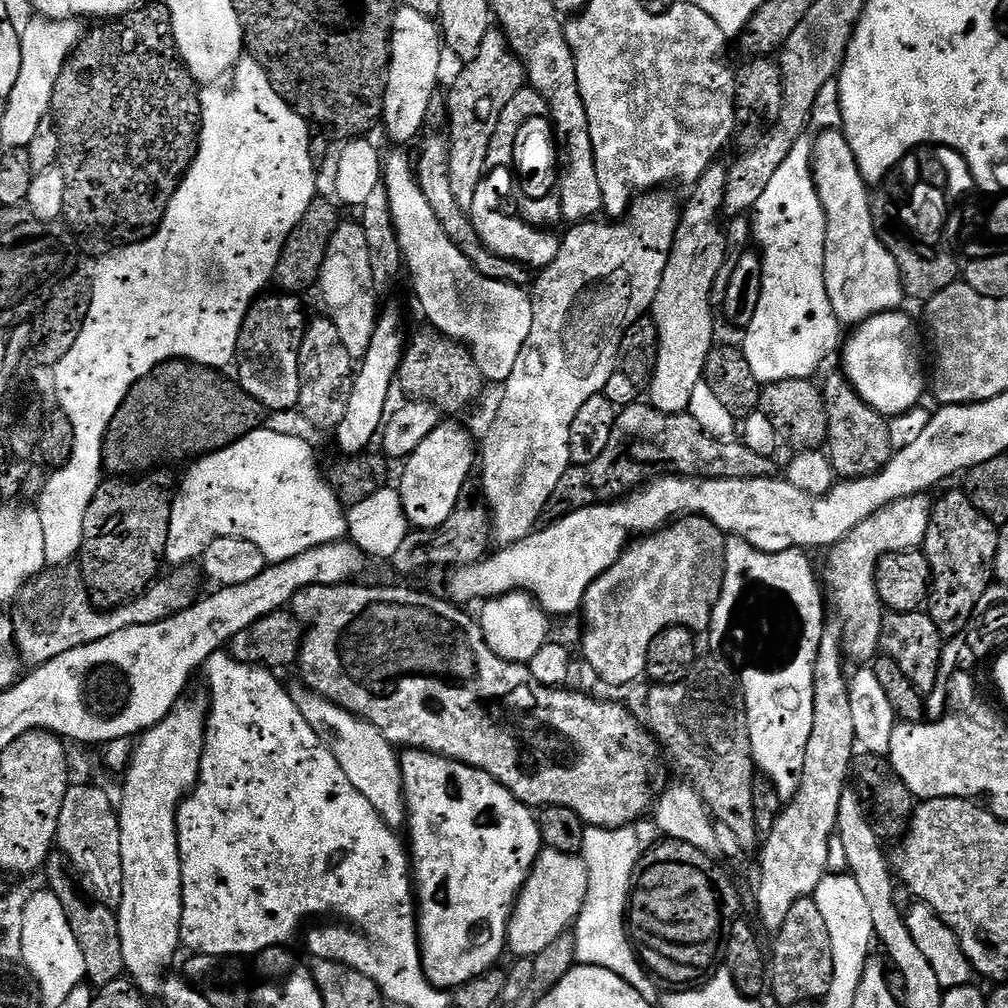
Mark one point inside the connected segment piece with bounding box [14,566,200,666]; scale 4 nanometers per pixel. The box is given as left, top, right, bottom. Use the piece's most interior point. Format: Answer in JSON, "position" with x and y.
{"position":[55,614]}

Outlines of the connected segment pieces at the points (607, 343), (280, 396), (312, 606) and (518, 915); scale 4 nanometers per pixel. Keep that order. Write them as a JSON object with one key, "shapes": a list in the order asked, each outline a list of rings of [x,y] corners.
{"shapes":[[[[653,190],[643,193],[633,200],[630,215],[623,222],[608,222],[612,224],[573,223],[568,228],[569,232],[563,233],[558,258],[554,258],[554,262],[535,277],[534,287],[530,292],[532,302],[530,334],[527,342],[522,346],[522,354],[518,358],[518,362],[514,362],[514,370],[510,374],[510,378],[503,385],[504,401],[501,402],[500,409],[497,410],[496,417],[493,418],[492,425],[488,428],[488,437],[484,440],[484,450],[482,446],[482,462],[484,458],[484,492],[482,491],[482,496],[492,514],[491,539],[493,541],[501,540],[499,543],[504,546],[516,544],[519,540],[524,540],[537,531],[538,525],[541,523],[541,521],[539,522],[540,515],[542,517],[545,515],[550,502],[550,494],[554,494],[554,486],[558,486],[558,482],[562,482],[562,474],[566,474],[566,470],[573,465],[570,458],[570,426],[574,422],[574,414],[578,414],[578,410],[582,410],[582,405],[587,400],[603,393],[606,382],[610,382],[610,374],[616,365],[618,346],[622,346],[622,338],[626,334],[626,330],[630,330],[630,326],[634,326],[634,322],[638,322],[641,316],[651,309],[654,298],[658,294],[658,286],[662,282],[662,274],[666,270],[668,254],[672,251],[672,243],[680,225],[681,211],[681,201],[676,201],[668,190]]],[[[261,295],[252,301],[238,338],[235,375],[246,394],[250,394],[269,413],[288,412],[300,402],[300,347],[306,327],[304,304],[299,295]]],[[[345,582],[342,584],[326,584],[326,585],[310,585],[309,588],[303,588],[296,596],[292,598],[290,603],[291,611],[294,613],[297,620],[300,621],[304,627],[304,638],[300,641],[300,654],[298,657],[298,669],[300,668],[300,676],[303,687],[311,688],[312,691],[318,693],[320,696],[325,696],[330,702],[334,702],[338,706],[342,706],[346,711],[354,713],[355,716],[361,716],[366,722],[373,724],[377,730],[382,733],[388,741],[394,746],[399,746],[401,749],[407,750],[409,748],[423,748],[430,752],[435,752],[441,756],[446,756],[450,760],[457,760],[463,764],[470,765],[471,768],[477,768],[483,772],[488,772],[493,778],[500,783],[503,788],[509,788],[523,804],[529,806],[543,806],[546,804],[557,804],[558,806],[566,806],[570,810],[574,810],[574,814],[578,814],[583,818],[585,825],[592,825],[594,827],[602,828],[626,828],[635,825],[635,820],[643,814],[644,811],[649,811],[650,796],[648,800],[648,752],[652,752],[658,748],[657,741],[654,739],[651,731],[643,723],[640,724],[623,708],[620,704],[603,704],[600,700],[595,700],[592,696],[587,696],[584,692],[567,692],[567,687],[552,687],[550,685],[543,685],[534,678],[528,664],[515,664],[509,660],[498,658],[498,654],[494,654],[494,650],[490,650],[490,646],[484,641],[484,635],[480,629],[479,623],[475,619],[472,620],[467,616],[463,607],[457,606],[455,603],[449,602],[447,599],[439,600],[436,596],[427,596],[424,592],[415,592],[412,588],[363,588],[362,585],[356,584],[360,582]]],[[[544,848],[522,886],[516,905],[512,907],[512,917],[508,923],[507,951],[527,958],[541,954],[550,942],[575,925],[586,902],[587,893],[588,870],[581,857]]]]}

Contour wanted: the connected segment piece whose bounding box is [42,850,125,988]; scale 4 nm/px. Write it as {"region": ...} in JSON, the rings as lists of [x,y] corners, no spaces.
{"region":[[[53,850],[48,855],[48,861],[42,869],[42,876],[48,879],[47,891],[53,892],[58,902],[62,902],[62,910],[66,910],[70,930],[74,930],[74,938],[77,939],[85,959],[87,981],[93,987],[101,988],[114,980],[121,979],[125,973],[125,963],[122,959],[121,932],[118,930],[116,912],[93,900],[84,891],[76,869],[68,861],[67,856],[59,850]]]}

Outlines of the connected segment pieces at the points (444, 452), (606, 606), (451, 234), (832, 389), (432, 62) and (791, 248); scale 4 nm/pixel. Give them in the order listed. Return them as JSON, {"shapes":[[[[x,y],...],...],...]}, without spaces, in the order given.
{"shapes":[[[[442,420],[403,463],[397,491],[409,525],[419,531],[432,531],[446,522],[464,494],[464,484],[478,458],[471,434],[452,420]]],[[[682,516],[679,520],[671,521],[667,526],[661,528],[659,532],[653,532],[645,535],[643,538],[637,539],[635,542],[629,543],[624,553],[614,562],[614,566],[610,566],[610,570],[606,570],[602,573],[602,575],[588,587],[584,595],[584,607],[582,609],[582,647],[584,646],[585,662],[608,684],[632,684],[639,676],[640,678],[643,677],[647,666],[647,652],[650,650],[650,644],[654,642],[656,635],[668,628],[675,628],[677,626],[689,628],[692,632],[700,634],[710,626],[712,615],[714,614],[714,606],[722,594],[725,566],[726,534],[721,528],[714,526],[714,522],[710,522],[705,516]]],[[[447,139],[426,141],[420,148],[420,161],[418,159],[415,161],[414,171],[422,194],[426,194],[426,202],[430,202],[430,210],[434,210],[434,218],[438,218],[438,226],[446,230],[446,238],[450,238],[450,242],[454,242],[454,246],[462,250],[462,254],[475,266],[478,274],[491,280],[494,279],[494,274],[502,274],[506,266],[502,266],[498,262],[499,255],[486,247],[482,238],[478,238],[476,224],[471,220],[473,217],[466,210],[462,210],[462,206],[458,206],[454,198],[450,187],[450,154]]],[[[843,374],[830,377],[825,384],[822,384],[822,391],[828,415],[826,451],[837,477],[841,481],[857,480],[880,471],[881,467],[888,463],[890,456],[889,453],[884,453],[884,444],[876,440],[876,436],[887,434],[889,421],[856,393],[854,386]]],[[[399,7],[395,14],[395,21],[392,23],[392,40],[391,40],[391,77],[389,83],[388,101],[386,101],[386,126],[383,131],[390,139],[393,140],[393,145],[404,146],[400,144],[408,144],[420,131],[424,128],[424,123],[428,120],[428,111],[432,108],[432,99],[436,96],[436,83],[440,80],[440,62],[442,60],[442,52],[444,53],[444,42],[441,35],[441,29],[437,26],[437,23],[431,18],[418,13],[418,10],[412,10],[410,7]]],[[[837,79],[826,82],[822,88],[818,99],[814,104],[814,110],[811,111],[811,120],[804,128],[804,132],[799,136],[798,141],[794,144],[793,150],[790,150],[790,154],[787,155],[786,161],[782,162],[778,171],[774,174],[770,180],[768,186],[766,186],[765,193],[758,198],[758,202],[755,203],[754,208],[750,213],[750,219],[752,223],[753,241],[762,248],[761,250],[761,281],[760,281],[760,294],[758,300],[758,306],[755,308],[754,318],[748,324],[748,327],[744,330],[744,344],[741,343],[741,351],[744,357],[750,364],[750,370],[753,371],[754,376],[758,378],[761,384],[773,384],[778,381],[786,380],[805,380],[811,379],[814,376],[814,372],[819,368],[820,364],[836,349],[839,349],[842,336],[840,338],[840,331],[842,331],[842,325],[840,320],[834,314],[833,306],[830,302],[829,291],[826,290],[825,282],[825,248],[830,243],[830,218],[825,214],[825,208],[822,206],[820,191],[815,173],[812,170],[812,154],[813,146],[816,143],[817,138],[821,133],[835,129],[841,120],[840,114],[840,84]]]]}

